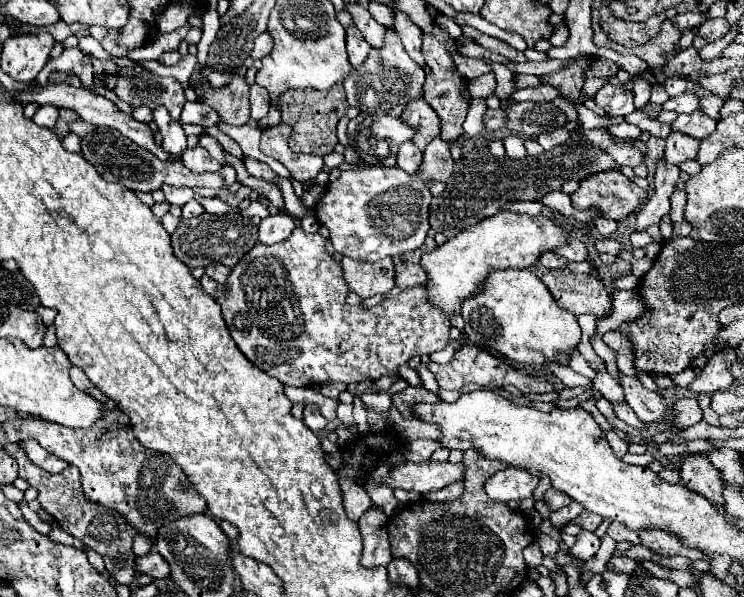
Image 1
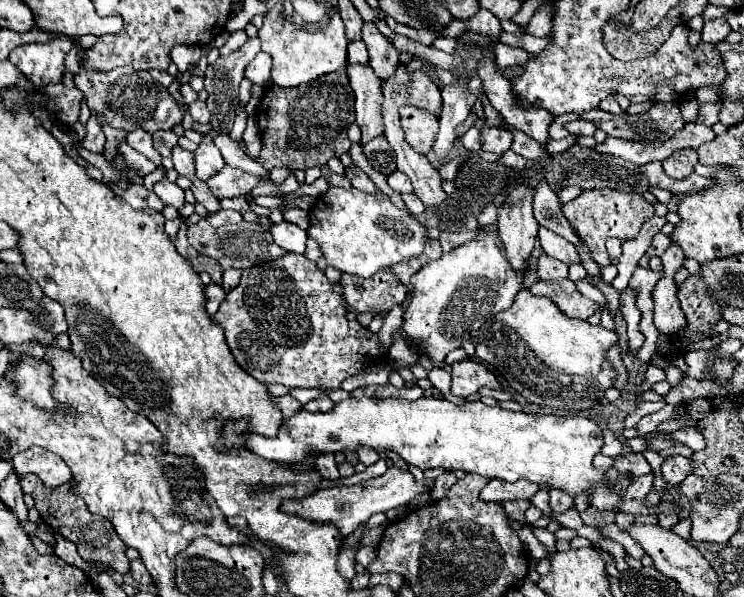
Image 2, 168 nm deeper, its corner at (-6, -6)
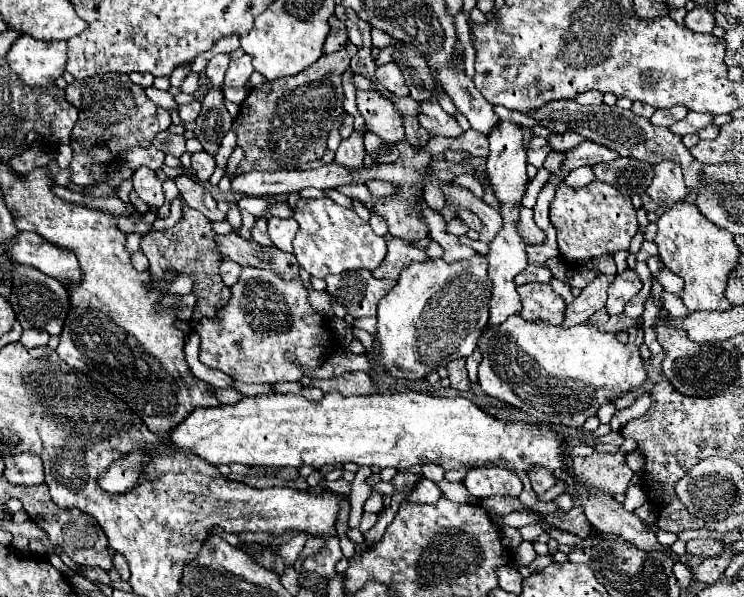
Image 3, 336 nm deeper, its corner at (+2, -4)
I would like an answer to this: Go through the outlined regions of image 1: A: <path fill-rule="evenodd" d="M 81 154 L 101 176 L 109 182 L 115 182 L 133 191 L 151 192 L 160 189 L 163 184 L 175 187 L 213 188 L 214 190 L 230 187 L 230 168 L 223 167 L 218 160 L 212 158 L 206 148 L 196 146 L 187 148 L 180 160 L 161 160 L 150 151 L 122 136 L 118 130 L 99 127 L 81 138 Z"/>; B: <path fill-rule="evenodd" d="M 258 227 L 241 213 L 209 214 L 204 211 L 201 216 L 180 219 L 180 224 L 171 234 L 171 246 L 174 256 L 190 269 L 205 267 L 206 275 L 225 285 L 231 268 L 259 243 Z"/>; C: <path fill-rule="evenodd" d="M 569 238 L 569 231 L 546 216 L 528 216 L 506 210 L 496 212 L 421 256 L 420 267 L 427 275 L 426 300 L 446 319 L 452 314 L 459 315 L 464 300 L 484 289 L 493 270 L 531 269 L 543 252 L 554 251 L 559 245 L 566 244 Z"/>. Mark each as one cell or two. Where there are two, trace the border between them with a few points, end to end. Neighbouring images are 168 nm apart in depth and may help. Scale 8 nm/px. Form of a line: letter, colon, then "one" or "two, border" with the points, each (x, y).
A: two, border (180, 159), (189, 169), (197, 172), (217, 171), (222, 166)
B: two, border (205, 267), (212, 263), (223, 263), (230, 269)
C: one

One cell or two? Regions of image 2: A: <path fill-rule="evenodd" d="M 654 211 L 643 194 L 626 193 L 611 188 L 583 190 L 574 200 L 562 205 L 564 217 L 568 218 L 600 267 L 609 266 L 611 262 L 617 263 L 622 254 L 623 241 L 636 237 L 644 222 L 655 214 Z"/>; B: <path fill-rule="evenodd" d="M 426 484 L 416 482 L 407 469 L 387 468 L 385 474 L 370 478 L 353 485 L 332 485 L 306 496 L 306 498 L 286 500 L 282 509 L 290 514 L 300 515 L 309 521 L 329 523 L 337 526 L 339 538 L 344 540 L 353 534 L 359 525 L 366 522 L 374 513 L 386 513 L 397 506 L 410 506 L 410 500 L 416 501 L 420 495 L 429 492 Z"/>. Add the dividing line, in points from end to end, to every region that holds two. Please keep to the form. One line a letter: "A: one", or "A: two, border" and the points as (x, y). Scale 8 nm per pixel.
A: two, border (622, 241), (618, 237), (609, 237), (604, 242), (611, 261)
B: one

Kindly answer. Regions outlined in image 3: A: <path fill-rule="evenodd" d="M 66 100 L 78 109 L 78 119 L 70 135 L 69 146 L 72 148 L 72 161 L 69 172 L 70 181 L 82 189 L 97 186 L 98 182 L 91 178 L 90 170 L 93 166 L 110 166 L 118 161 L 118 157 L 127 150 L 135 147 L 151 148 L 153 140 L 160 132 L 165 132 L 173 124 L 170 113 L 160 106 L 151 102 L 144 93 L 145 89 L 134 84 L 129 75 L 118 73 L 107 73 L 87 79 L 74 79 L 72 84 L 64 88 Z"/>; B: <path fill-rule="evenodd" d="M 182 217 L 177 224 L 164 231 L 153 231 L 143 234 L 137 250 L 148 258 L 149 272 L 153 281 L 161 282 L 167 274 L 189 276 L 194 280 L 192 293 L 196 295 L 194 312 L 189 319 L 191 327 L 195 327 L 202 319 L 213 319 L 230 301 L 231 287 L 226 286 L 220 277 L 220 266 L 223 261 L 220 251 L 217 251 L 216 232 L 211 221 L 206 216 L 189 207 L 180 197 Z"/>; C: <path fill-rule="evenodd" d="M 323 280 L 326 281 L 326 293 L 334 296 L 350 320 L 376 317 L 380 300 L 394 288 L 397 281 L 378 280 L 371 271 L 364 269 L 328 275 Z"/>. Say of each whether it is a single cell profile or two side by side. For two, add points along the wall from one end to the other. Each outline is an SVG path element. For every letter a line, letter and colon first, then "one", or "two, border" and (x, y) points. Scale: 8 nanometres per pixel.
A: one
B: one
C: one

